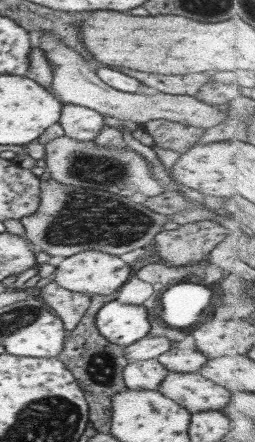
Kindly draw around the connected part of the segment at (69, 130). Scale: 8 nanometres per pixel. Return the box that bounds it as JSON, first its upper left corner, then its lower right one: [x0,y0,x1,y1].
[58,105,103,140]

